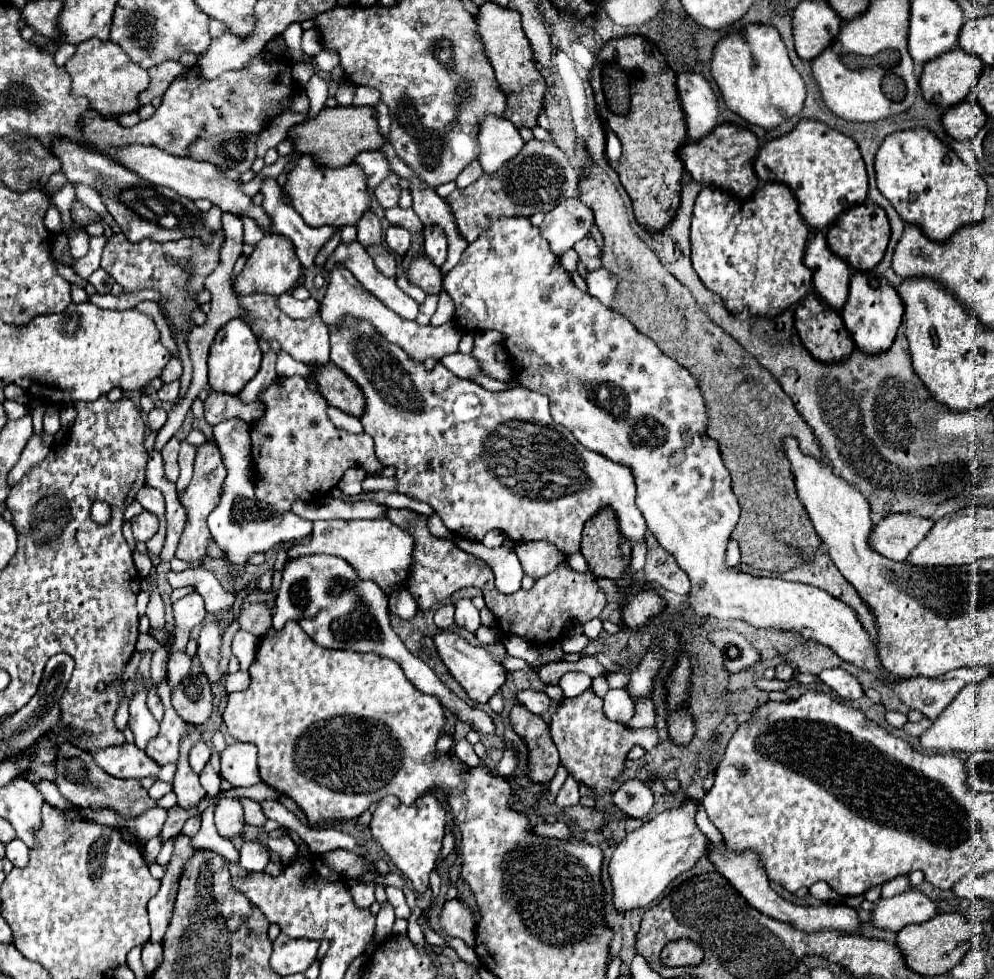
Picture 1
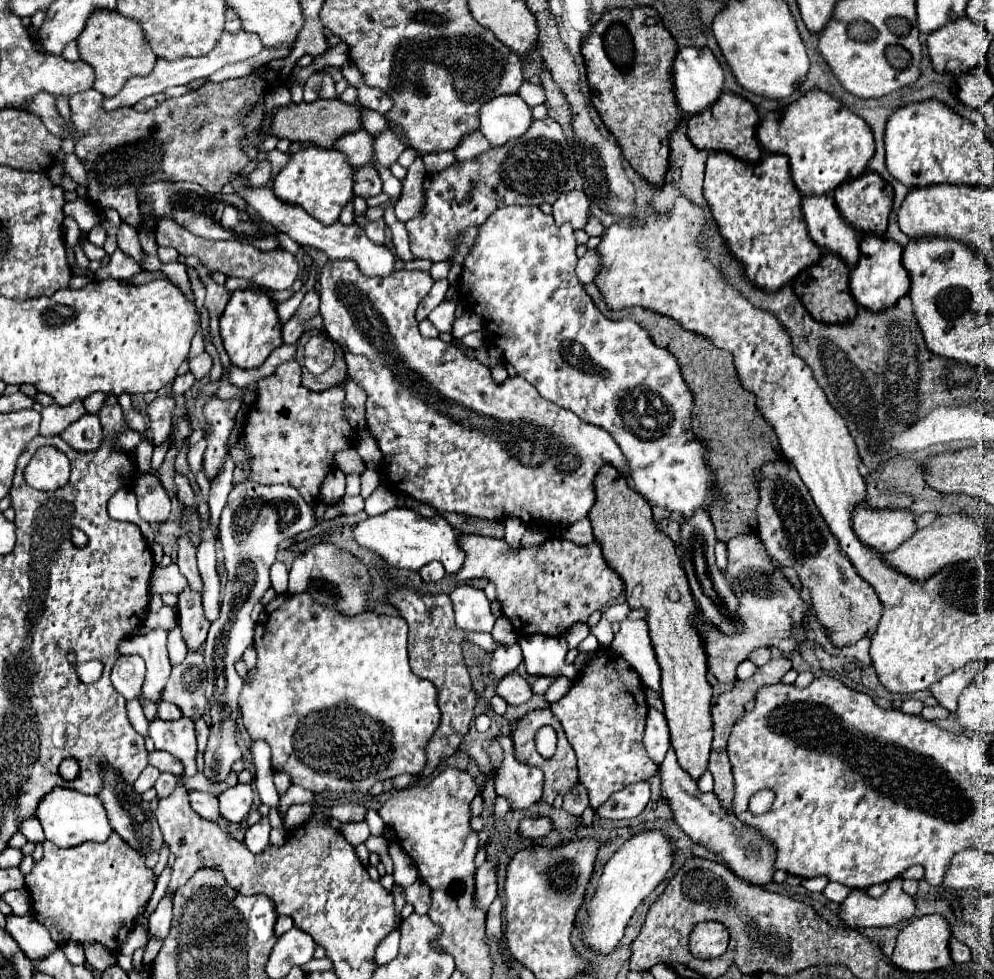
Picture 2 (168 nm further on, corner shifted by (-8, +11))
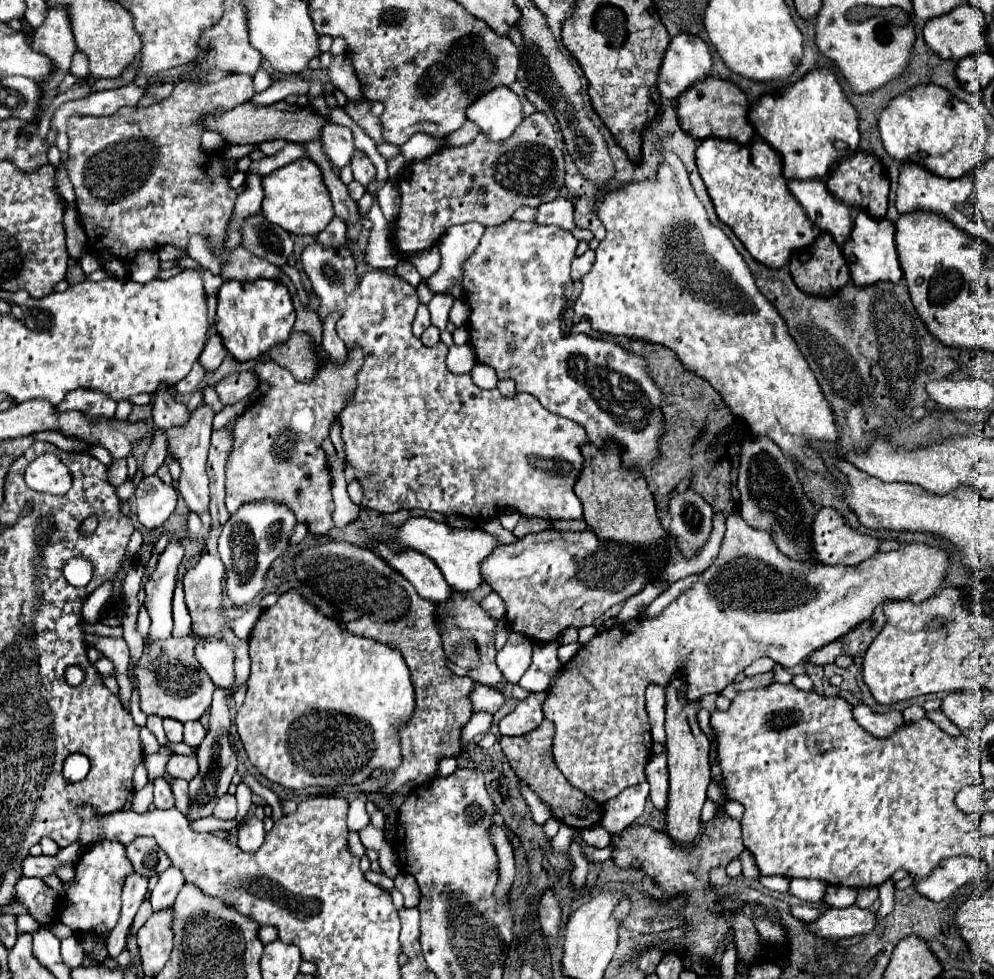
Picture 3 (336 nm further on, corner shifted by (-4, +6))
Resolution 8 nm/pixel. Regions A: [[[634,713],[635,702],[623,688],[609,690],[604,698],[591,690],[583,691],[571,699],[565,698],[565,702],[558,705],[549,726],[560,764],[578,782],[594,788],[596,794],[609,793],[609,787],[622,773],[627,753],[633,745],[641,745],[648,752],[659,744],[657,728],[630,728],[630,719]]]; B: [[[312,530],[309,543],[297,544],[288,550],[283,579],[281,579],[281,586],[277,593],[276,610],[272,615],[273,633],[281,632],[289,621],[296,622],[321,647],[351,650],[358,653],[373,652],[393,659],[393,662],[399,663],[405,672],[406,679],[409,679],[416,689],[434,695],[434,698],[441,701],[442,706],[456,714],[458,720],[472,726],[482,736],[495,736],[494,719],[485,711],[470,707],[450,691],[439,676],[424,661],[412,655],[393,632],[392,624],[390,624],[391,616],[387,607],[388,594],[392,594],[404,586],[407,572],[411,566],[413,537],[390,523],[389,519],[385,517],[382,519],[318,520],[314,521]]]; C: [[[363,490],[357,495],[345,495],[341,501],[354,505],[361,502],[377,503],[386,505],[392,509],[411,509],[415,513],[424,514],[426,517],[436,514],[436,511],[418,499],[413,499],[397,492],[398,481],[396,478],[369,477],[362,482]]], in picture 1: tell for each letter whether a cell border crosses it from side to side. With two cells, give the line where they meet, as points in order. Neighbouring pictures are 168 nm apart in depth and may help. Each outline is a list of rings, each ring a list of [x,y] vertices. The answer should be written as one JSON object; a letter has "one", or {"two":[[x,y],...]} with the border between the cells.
{"A":{"two":[[604,698],[604,714],[611,721],[616,721],[622,726],[629,728]]},"B":{"two":[[287,559],[305,553],[329,554],[344,558],[362,578],[372,580],[388,593]]},"C":{"two":[[363,490],[380,490],[396,492]]}}

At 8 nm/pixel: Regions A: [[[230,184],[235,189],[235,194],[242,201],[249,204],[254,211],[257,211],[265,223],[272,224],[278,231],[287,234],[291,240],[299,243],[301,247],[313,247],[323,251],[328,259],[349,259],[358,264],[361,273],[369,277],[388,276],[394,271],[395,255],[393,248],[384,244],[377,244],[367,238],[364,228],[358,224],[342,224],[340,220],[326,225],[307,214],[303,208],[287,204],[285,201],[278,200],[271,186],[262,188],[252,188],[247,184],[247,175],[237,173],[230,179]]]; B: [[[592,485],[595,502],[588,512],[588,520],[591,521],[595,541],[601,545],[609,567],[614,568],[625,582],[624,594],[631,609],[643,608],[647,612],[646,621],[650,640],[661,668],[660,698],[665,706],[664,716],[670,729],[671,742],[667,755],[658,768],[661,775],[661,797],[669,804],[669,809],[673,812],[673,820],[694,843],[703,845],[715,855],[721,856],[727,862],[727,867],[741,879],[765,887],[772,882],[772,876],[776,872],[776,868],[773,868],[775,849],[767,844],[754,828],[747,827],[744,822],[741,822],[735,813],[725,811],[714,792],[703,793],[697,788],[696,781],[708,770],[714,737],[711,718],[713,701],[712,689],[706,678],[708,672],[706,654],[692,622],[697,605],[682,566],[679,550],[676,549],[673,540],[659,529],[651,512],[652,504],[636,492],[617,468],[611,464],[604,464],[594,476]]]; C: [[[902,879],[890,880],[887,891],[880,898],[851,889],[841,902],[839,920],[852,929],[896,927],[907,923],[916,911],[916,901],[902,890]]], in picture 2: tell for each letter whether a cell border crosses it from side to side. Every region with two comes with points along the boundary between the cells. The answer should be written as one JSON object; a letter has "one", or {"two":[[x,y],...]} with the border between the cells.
{"A":"one","B":{"two":[[672,745],[672,750],[676,755],[676,762],[695,781]]},"C":"one"}

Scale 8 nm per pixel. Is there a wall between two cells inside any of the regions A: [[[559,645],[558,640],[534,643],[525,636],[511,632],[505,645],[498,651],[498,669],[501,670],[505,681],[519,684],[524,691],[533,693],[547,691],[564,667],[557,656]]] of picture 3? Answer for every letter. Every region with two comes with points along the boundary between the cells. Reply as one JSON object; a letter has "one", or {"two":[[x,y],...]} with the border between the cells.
{"A":{"two":[[534,643],[528,666],[518,683]]}}

